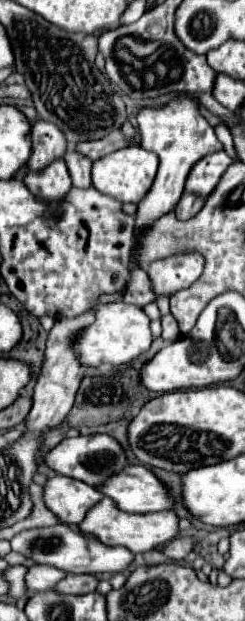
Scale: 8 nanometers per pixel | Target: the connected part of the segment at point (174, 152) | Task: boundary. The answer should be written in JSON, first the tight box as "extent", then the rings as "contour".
{"extent":[136,93,222,227],"contour":[[[180,93],[180,97],[172,97],[162,107],[142,107],[138,109],[136,119],[138,133],[142,137],[140,145],[160,157],[154,187],[150,187],[150,195],[146,195],[146,199],[142,199],[142,203],[138,205],[136,227],[140,227],[142,223],[150,223],[150,219],[156,219],[158,215],[164,215],[166,211],[174,209],[184,191],[184,181],[192,165],[204,155],[222,149],[222,143],[218,141],[214,127],[200,115],[198,99],[192,93]]]}

